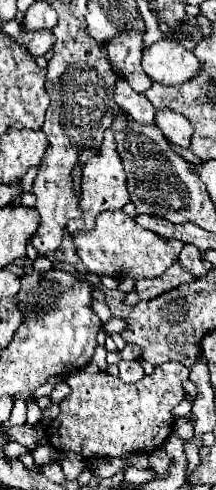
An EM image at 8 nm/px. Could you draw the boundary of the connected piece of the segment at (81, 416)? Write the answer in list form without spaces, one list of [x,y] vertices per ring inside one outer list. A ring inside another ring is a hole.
[[[166,362],[166,364],[156,366],[152,376],[144,376],[136,384],[126,384],[120,378],[110,376],[106,372],[88,374],[86,370],[80,370],[76,374],[70,374],[66,378],[66,384],[70,386],[70,394],[58,404],[60,414],[48,426],[48,440],[50,444],[54,444],[56,450],[62,450],[62,452],[72,450],[86,460],[118,458],[130,452],[152,452],[156,446],[162,446],[170,434],[172,408],[180,404],[180,400],[184,398],[182,382],[188,380],[188,376],[190,376],[190,370],[178,362]]]

